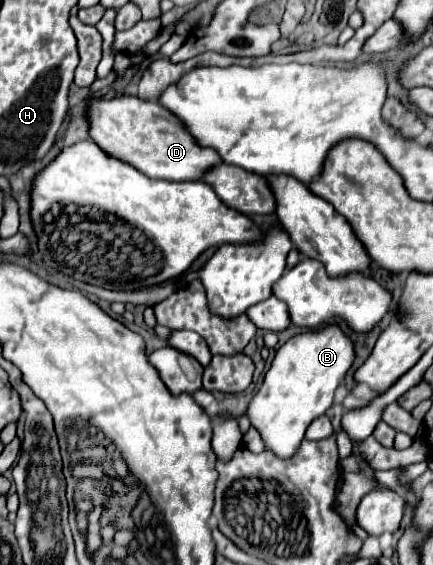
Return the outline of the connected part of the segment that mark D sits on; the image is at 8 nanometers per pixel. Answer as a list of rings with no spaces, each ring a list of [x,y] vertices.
[[[128,94],[112,98],[112,100],[90,100],[88,118],[90,118],[90,138],[98,146],[102,146],[102,150],[106,150],[110,156],[116,156],[116,158],[132,164],[134,168],[138,168],[140,172],[144,172],[150,178],[160,178],[160,180],[202,180],[208,170],[222,164],[222,158],[218,158],[214,148],[200,146],[192,138],[188,128],[180,122],[180,118],[170,114],[170,110],[160,106],[156,100],[144,102],[144,100],[140,100],[136,96],[128,96]]]

